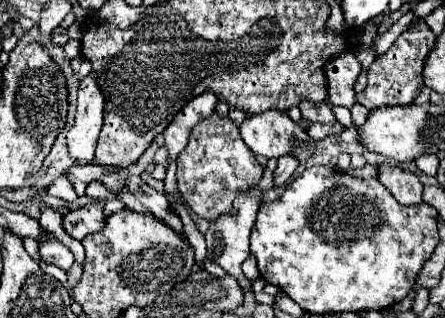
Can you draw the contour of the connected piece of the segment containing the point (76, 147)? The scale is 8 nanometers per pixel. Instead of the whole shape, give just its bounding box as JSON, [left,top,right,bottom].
[66,77,104,165]

